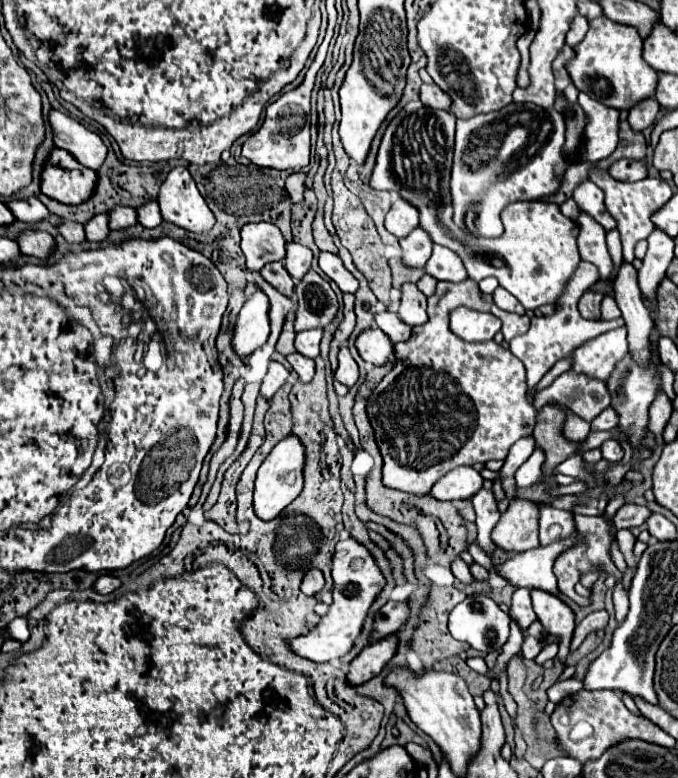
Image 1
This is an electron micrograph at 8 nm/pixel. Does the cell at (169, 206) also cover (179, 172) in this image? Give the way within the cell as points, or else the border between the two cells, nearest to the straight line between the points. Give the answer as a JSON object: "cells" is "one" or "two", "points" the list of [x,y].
{"cells":"one","points":[[172,189]]}

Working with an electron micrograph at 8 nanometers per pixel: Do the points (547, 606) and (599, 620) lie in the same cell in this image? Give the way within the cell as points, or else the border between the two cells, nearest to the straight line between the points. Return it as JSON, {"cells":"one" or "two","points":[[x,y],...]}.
{"cells":"two","points":[[570,653],[570,641],[572,640],[572,635],[577,623]]}

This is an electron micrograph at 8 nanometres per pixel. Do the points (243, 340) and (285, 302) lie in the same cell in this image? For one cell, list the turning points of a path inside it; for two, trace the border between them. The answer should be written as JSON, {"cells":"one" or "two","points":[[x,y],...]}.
{"cells":"two","points":[[257,290],[263,291],[263,294],[267,295],[269,301],[267,314],[270,320],[271,331],[267,343]]}

